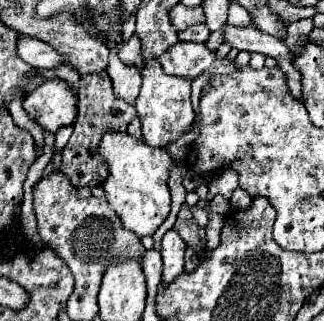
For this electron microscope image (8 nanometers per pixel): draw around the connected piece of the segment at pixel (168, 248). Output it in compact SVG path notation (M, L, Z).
M168 230L162 238L162 260L164 260L164 272L162 282L172 282L184 268L184 252L186 242L180 238L178 232Z

